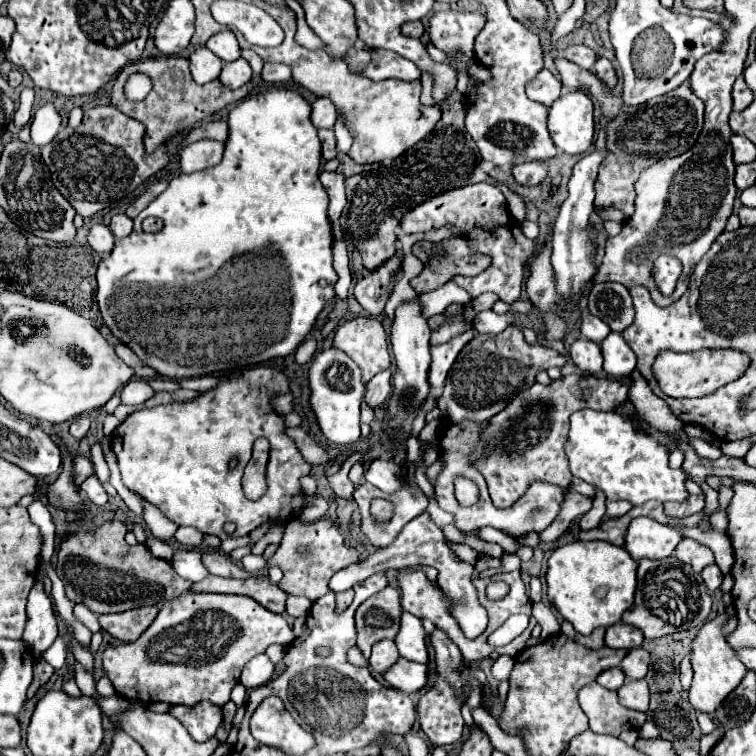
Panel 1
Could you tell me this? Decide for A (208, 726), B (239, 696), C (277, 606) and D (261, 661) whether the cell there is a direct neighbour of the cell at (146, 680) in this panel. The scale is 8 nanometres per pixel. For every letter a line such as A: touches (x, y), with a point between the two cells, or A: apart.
A: touches (210, 702)
B: touches (231, 690)
C: touches (239, 594)
D: touches (247, 662)

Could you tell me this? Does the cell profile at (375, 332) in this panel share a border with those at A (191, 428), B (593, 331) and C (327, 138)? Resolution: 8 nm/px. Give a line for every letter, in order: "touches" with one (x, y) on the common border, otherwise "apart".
A: apart
B: apart
C: apart

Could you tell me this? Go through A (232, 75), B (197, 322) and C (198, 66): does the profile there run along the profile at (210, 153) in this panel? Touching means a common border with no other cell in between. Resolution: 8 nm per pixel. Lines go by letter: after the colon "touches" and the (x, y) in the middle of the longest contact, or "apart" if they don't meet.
A: apart
B: touches (207, 167)
C: apart

